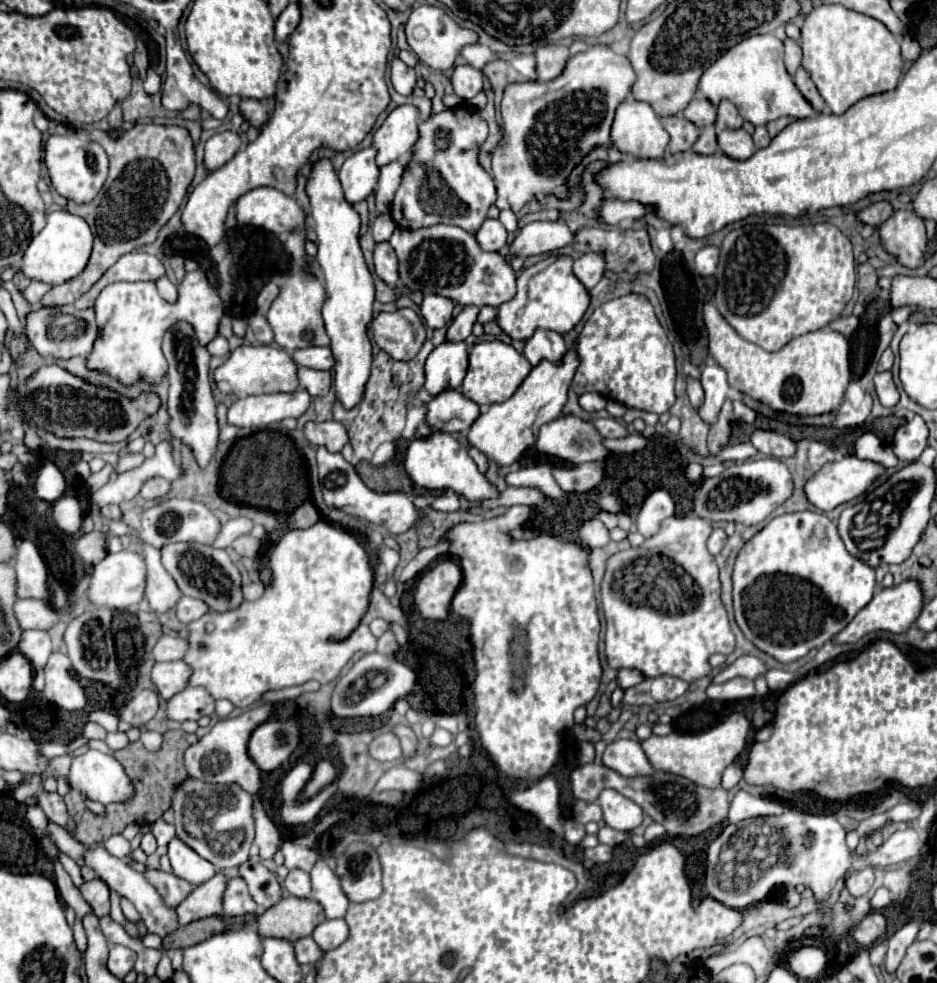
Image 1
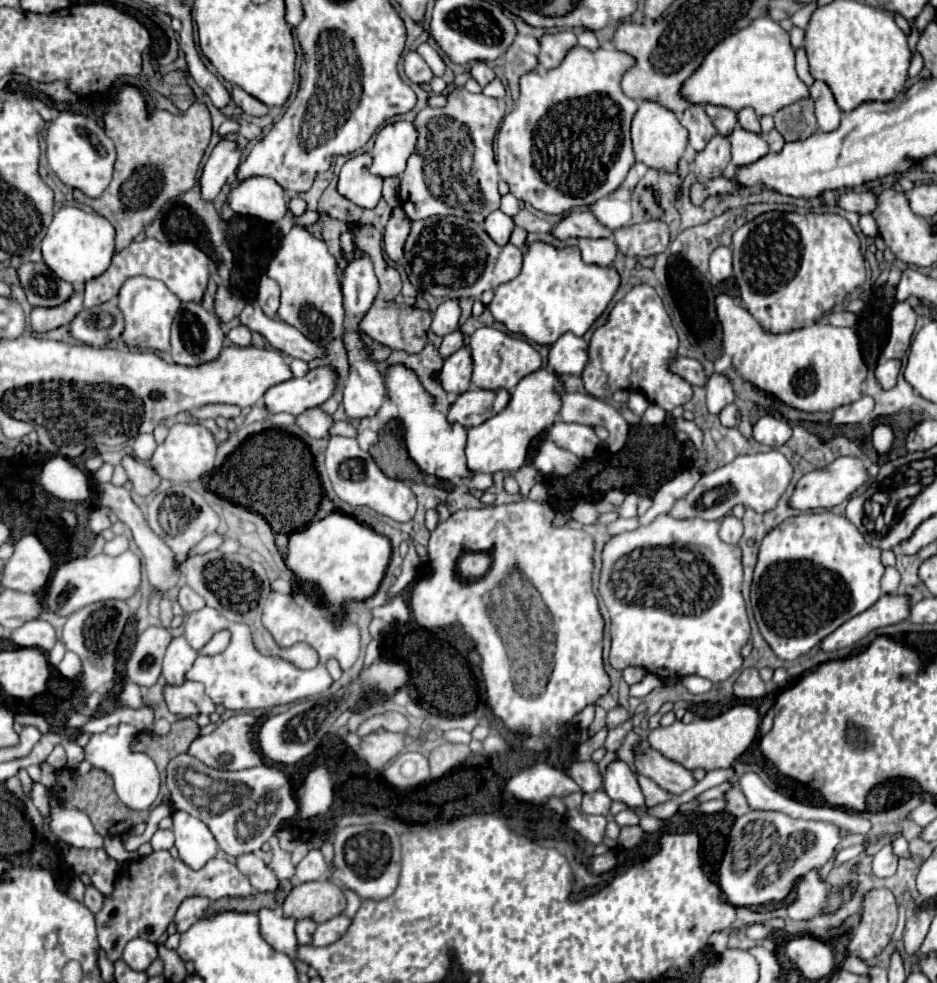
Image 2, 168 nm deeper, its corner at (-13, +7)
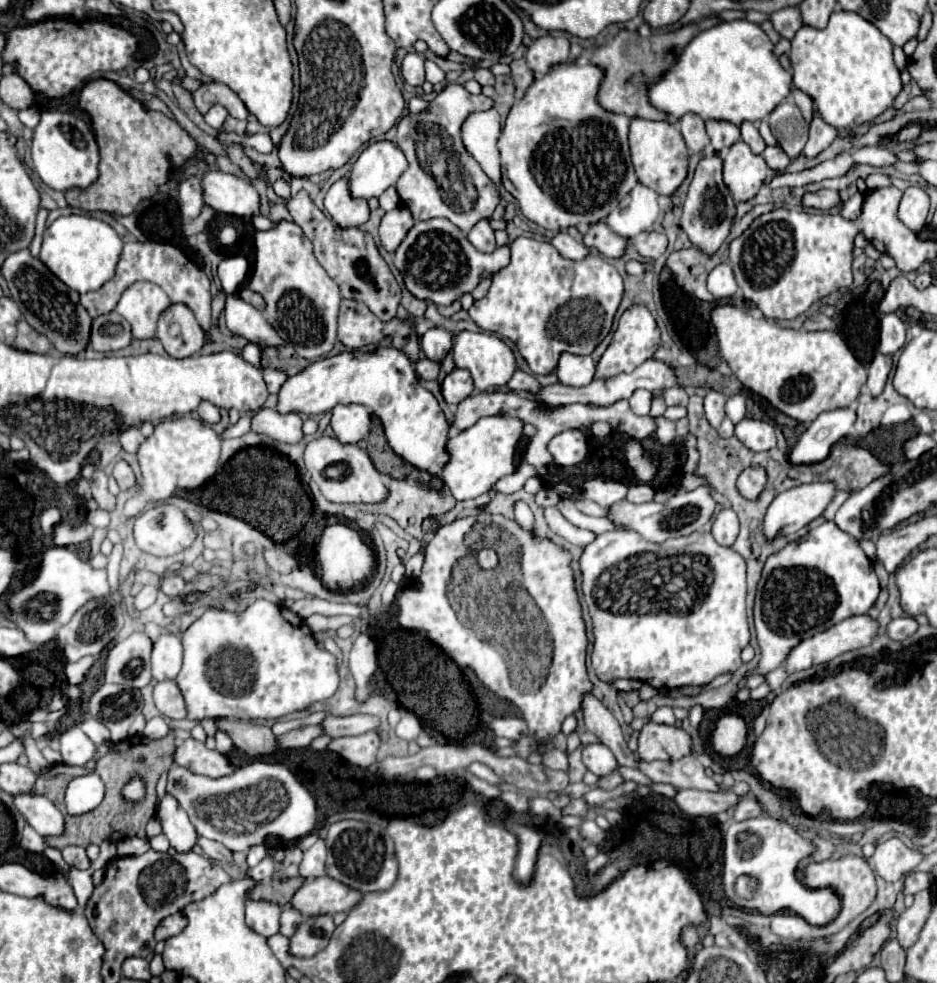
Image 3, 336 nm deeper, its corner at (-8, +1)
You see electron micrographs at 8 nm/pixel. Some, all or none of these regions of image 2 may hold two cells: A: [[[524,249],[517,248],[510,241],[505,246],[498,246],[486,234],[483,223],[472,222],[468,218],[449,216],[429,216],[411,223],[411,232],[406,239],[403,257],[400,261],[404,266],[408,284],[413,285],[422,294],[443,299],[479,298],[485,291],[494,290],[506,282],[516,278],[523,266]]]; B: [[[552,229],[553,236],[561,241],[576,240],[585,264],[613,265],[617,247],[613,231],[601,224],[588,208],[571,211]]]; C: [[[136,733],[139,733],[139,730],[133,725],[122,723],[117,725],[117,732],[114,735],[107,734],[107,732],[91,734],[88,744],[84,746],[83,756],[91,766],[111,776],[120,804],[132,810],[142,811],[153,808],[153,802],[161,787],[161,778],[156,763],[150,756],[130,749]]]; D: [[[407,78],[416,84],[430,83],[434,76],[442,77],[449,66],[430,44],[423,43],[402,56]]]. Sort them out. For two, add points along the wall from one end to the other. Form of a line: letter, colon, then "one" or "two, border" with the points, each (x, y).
A: one
B: two, border (612, 239), (610, 237), (586, 237), (576, 240)
C: one
D: two, border (413, 50), (425, 61), (434, 75)

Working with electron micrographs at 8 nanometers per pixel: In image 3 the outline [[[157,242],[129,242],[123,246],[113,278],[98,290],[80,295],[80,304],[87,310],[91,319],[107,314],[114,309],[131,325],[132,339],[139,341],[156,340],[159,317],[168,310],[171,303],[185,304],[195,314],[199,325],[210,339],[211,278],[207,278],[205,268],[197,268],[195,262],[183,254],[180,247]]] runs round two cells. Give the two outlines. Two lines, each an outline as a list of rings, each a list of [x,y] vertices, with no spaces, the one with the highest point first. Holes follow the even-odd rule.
[[[163,240],[157,242],[129,242],[123,246],[120,258],[114,271],[113,278],[109,282],[105,282],[98,290],[93,290],[80,295],[80,304],[87,310],[91,319],[112,312],[116,308],[116,304],[131,284],[137,281],[149,281],[157,284],[165,295],[170,298],[171,303],[185,304],[195,314],[199,325],[205,330],[206,339],[210,339],[209,328],[212,326],[211,316],[211,298],[213,292],[211,290],[211,278],[207,278],[205,268],[197,268],[195,262],[183,254],[180,247],[171,244],[161,244]]]
[[[149,281],[131,284],[116,304],[118,312],[131,325],[132,339],[156,340],[159,317],[171,306],[163,289]]]

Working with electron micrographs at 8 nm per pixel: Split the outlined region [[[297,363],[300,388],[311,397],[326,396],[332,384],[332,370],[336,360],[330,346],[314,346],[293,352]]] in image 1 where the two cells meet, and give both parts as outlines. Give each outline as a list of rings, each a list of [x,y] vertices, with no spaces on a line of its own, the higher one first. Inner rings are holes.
[[[314,346],[297,349],[293,352],[293,360],[297,366],[322,371],[332,371],[336,360],[330,346]]]
[[[298,368],[300,388],[305,389],[311,397],[326,396],[332,384],[332,372],[316,369]]]

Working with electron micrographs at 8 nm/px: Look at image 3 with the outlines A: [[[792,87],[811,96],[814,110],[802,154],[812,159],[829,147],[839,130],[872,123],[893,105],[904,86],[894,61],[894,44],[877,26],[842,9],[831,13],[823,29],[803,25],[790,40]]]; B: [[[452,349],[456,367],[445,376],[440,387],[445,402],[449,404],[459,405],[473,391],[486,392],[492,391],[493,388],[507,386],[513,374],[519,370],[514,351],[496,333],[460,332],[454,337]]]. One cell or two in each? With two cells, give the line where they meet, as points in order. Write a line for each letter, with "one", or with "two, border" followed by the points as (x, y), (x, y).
A: two, border (814, 107), (824, 121), (839, 129)
B: two, border (456, 367), (464, 368), (470, 374), (476, 390)

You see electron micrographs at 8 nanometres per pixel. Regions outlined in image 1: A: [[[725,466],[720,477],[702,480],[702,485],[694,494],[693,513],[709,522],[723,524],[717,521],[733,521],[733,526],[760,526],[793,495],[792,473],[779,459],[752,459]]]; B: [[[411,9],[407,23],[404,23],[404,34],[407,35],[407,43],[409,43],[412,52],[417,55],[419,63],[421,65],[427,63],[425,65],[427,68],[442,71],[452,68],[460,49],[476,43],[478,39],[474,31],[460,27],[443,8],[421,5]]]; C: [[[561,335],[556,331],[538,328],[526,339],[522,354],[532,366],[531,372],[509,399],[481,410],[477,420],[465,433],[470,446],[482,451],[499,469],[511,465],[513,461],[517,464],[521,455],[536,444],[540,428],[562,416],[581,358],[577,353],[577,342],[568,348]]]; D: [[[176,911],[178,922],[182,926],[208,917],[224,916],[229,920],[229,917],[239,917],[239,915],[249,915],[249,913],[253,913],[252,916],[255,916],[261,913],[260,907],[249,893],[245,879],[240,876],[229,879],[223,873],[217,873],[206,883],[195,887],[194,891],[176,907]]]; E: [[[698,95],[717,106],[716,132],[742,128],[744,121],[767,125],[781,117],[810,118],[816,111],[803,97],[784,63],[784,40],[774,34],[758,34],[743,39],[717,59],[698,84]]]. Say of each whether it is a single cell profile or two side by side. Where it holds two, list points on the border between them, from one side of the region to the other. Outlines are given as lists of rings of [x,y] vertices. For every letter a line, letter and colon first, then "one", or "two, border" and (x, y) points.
A: one
B: one
C: two, border (567, 347), (558, 363), (543, 358), (532, 367)
D: two, border (230, 879), (225, 885), (224, 894), (221, 899), (221, 909), (224, 915)
E: two, border (715, 105), (722, 99), (727, 99), (744, 120)

